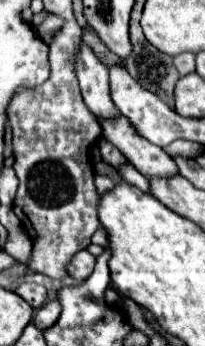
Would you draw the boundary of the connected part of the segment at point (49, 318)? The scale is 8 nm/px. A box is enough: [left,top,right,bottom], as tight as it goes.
[34,306,60,330]

